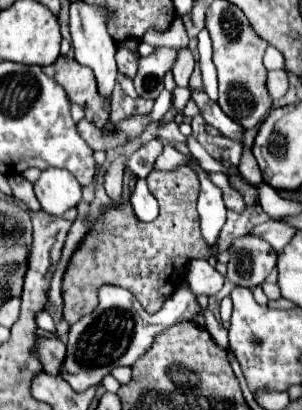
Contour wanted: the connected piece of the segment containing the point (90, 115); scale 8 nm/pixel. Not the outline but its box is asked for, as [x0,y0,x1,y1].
[42,55,111,128]

